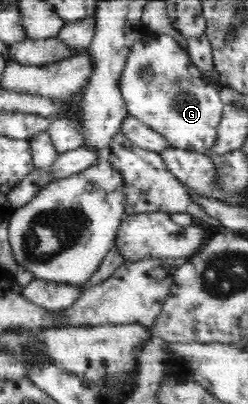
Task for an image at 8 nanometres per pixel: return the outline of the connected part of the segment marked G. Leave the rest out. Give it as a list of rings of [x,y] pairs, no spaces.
[[[145,30],[142,36],[135,40],[126,56],[118,87],[122,92],[122,99],[125,100],[128,114],[159,133],[171,147],[208,154],[212,144],[217,140],[217,128],[224,109],[224,102],[219,96],[217,86],[205,78],[190,61],[188,50],[183,49],[170,35]]]

